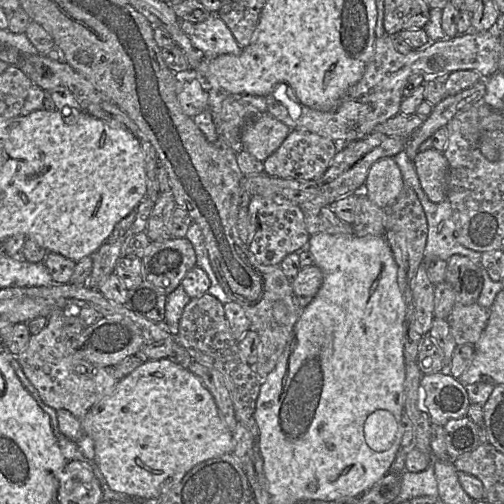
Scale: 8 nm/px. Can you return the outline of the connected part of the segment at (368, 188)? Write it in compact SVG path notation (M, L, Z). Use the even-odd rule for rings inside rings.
M385 157L370 167L361 192L375 205L385 209L396 201L403 186L404 180L399 167L393 158Z

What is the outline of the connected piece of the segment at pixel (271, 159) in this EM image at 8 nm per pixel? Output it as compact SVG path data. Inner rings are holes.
M290 130L277 150L263 161L264 172L270 176L285 179L316 179L327 170L338 151L339 144L327 137L307 131Z

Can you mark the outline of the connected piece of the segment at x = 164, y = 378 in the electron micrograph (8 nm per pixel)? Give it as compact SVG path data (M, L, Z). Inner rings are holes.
M161 358L143 362L139 367L118 381L112 394L102 398L90 408L82 419L79 420L84 434L90 436L94 441L94 462L106 479L109 488L113 491L127 494L131 498L140 499L145 502L153 502L163 494L167 493L171 488L177 485L183 479L185 474L195 465L208 459L222 456L226 453L232 453L234 449L232 432L227 428L225 422L221 418L210 391L204 386L198 376L170 358Z

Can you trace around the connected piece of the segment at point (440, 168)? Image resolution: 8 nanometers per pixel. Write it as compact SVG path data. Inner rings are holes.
M431 148L418 152L412 162L428 199L433 203L446 200L449 166L443 153Z

